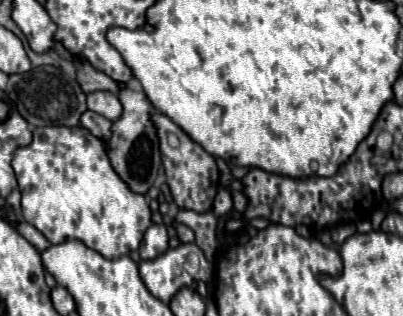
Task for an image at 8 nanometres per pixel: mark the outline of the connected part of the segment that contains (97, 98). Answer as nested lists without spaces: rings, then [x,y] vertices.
[[[92,92],[92,94],[88,94],[88,108],[102,114],[108,120],[116,120],[122,114],[120,100],[112,92]]]

